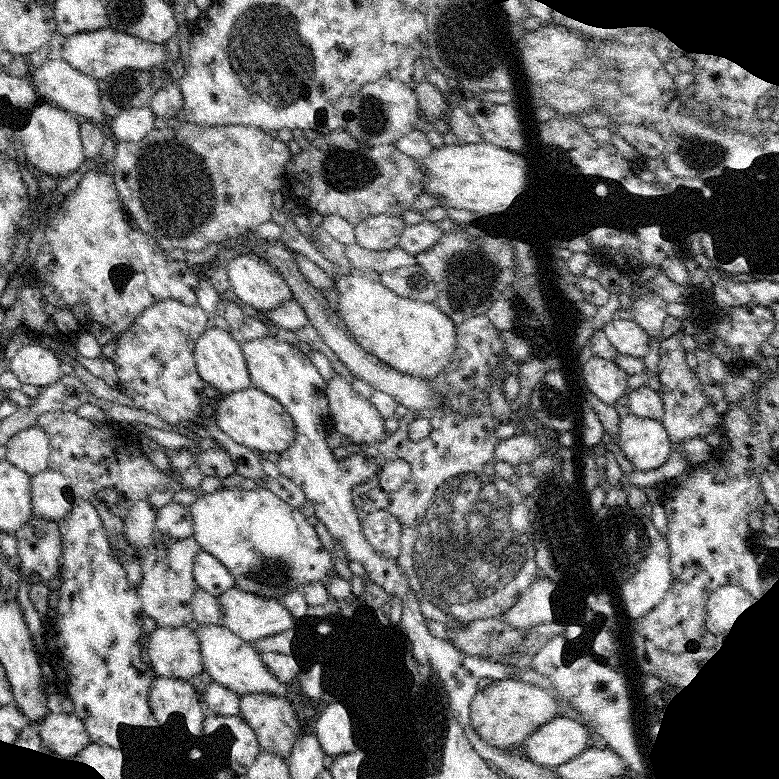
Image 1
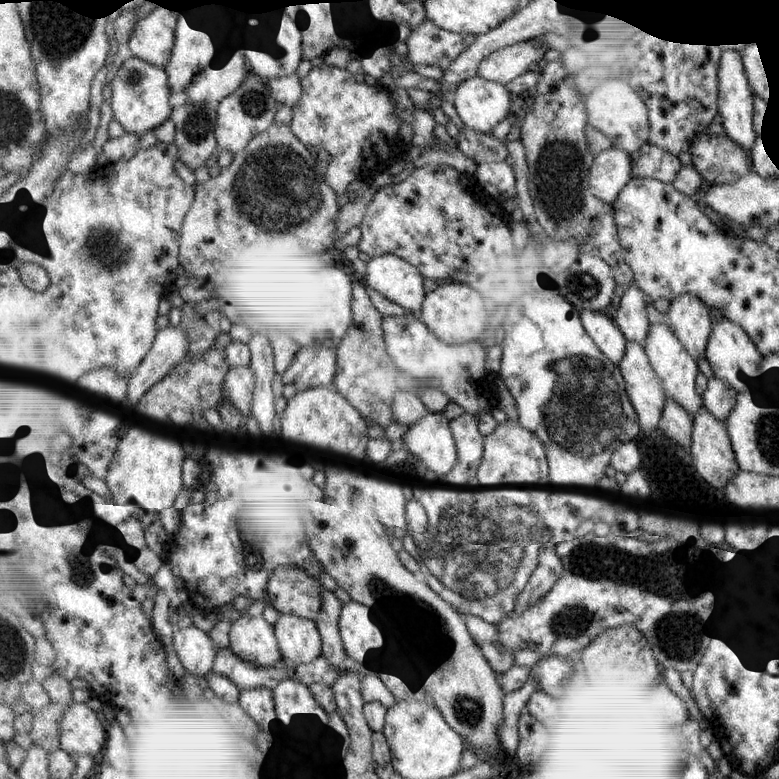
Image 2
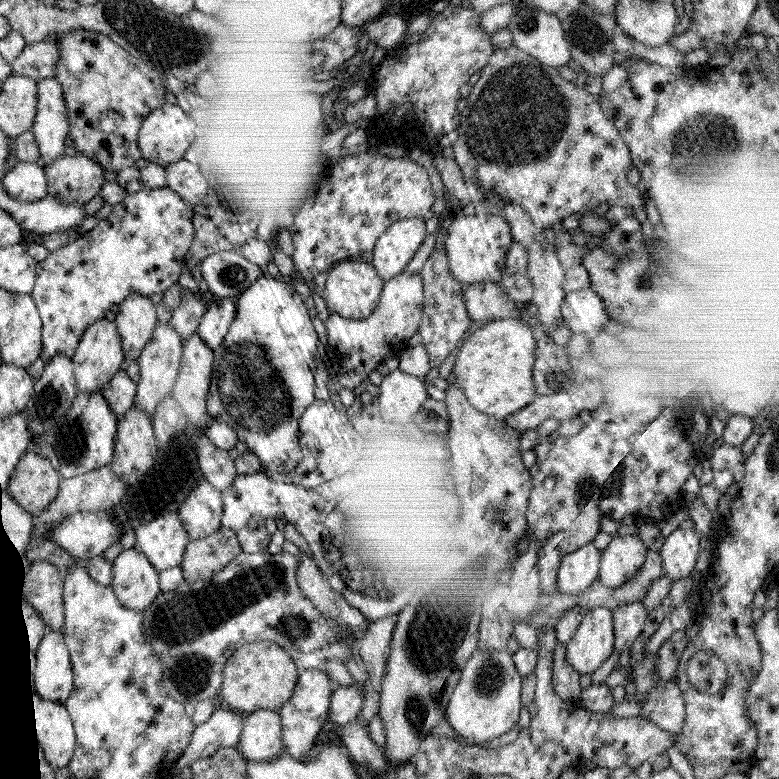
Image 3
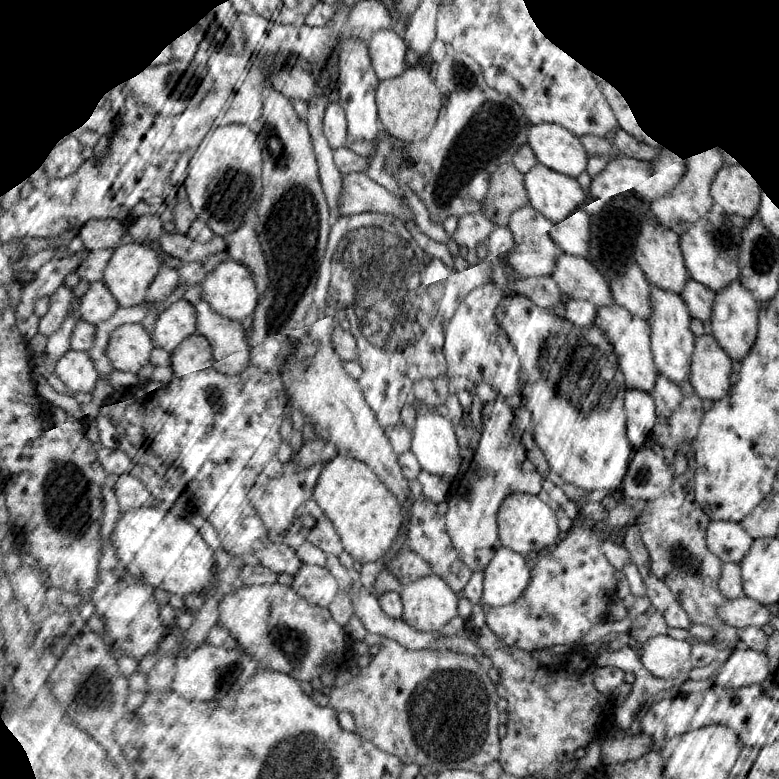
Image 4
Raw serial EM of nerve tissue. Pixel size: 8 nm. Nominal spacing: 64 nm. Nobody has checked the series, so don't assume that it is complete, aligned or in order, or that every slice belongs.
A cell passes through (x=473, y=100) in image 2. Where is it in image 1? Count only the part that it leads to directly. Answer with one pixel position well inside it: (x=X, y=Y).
(x=35, y=365)

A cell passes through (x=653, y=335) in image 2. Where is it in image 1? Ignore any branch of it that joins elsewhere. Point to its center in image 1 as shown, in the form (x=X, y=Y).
(x=235, y=664)

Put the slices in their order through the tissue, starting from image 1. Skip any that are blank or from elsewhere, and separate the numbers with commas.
1, 4, 3, 2

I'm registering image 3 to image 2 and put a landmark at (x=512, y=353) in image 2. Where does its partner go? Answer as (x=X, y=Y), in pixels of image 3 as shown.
(x=309, y=331)

